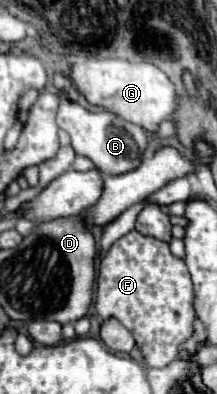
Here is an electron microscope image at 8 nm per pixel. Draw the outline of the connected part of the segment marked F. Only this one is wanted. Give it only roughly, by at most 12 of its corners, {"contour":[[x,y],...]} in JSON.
{"contour":[[130,231],[100,261],[96,311],[148,367],[188,357],[184,261]]}

